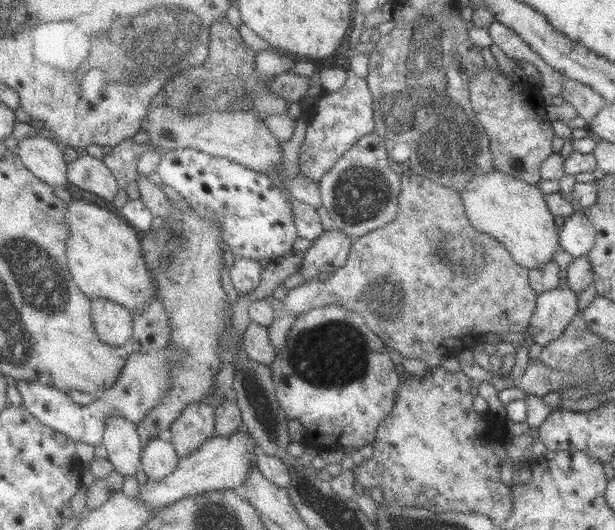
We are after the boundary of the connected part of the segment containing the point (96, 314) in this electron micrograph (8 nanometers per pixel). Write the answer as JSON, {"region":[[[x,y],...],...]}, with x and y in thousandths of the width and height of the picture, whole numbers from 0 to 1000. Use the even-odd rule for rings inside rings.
{"region":[[[153,564],[150,591],[156,625],[180,653],[211,649],[220,630],[218,592],[197,572],[180,564]]]}

